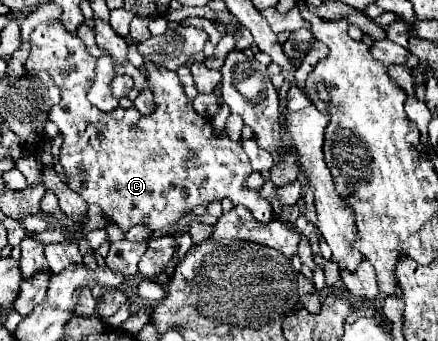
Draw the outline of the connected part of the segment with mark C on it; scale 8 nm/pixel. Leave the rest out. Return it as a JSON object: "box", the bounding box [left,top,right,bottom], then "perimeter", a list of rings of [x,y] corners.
{"box":[27,20,272,232],"perimeter":[[[50,20],[36,26],[28,42],[27,76],[35,71],[48,72],[62,90],[62,100],[50,110],[50,120],[64,136],[60,164],[68,186],[88,204],[98,204],[122,232],[138,224],[146,224],[150,230],[174,228],[196,206],[222,198],[244,204],[262,224],[272,220],[270,202],[244,186],[252,166],[240,142],[232,142],[226,132],[214,134],[210,120],[194,112],[176,72],[156,68],[146,60],[146,78],[156,104],[150,116],[142,116],[136,108],[102,112],[86,98],[94,82],[96,60],[86,52],[78,36],[64,30],[60,20]]]}

